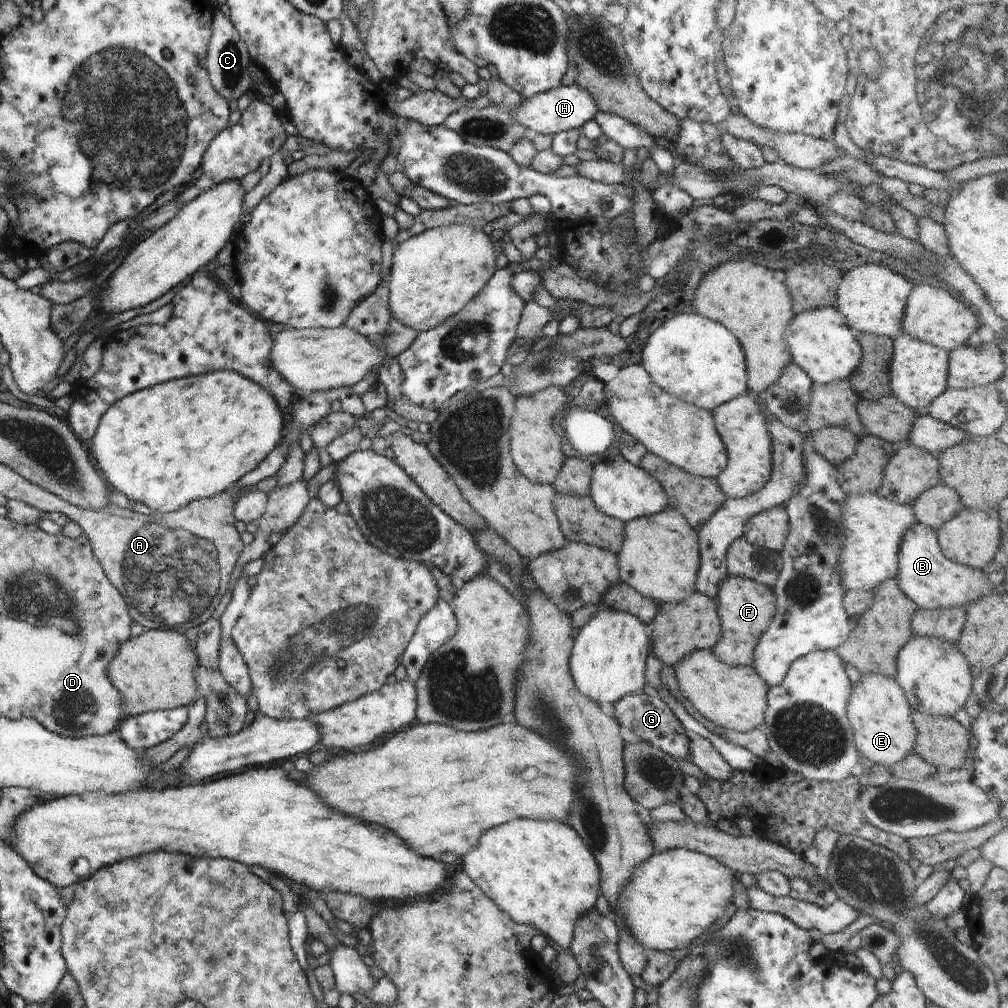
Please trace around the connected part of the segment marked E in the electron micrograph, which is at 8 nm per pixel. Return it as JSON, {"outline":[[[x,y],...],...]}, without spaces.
{"outline":[[[866,674],[853,686],[847,705],[847,716],[854,732],[858,753],[872,764],[891,768],[911,753],[917,731],[912,721],[912,709],[895,679],[878,674]]]}

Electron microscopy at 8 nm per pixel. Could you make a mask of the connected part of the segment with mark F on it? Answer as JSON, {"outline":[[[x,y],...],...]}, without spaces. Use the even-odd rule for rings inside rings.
{"outline":[[[730,577],[721,584],[715,597],[722,633],[712,648],[713,653],[723,663],[732,666],[752,667],[754,648],[761,635],[771,626],[777,612],[777,598],[770,587],[754,580]]]}

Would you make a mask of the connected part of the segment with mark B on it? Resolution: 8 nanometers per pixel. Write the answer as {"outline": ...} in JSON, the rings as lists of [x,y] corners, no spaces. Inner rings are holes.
{"outline":[[[920,522],[910,526],[908,532],[902,538],[896,580],[900,590],[918,608],[930,610],[932,608],[954,608],[954,606],[968,608],[968,604],[982,598],[982,594],[995,591],[985,571],[948,560],[942,554],[937,532],[932,528],[928,528],[928,526],[920,524]]]}

